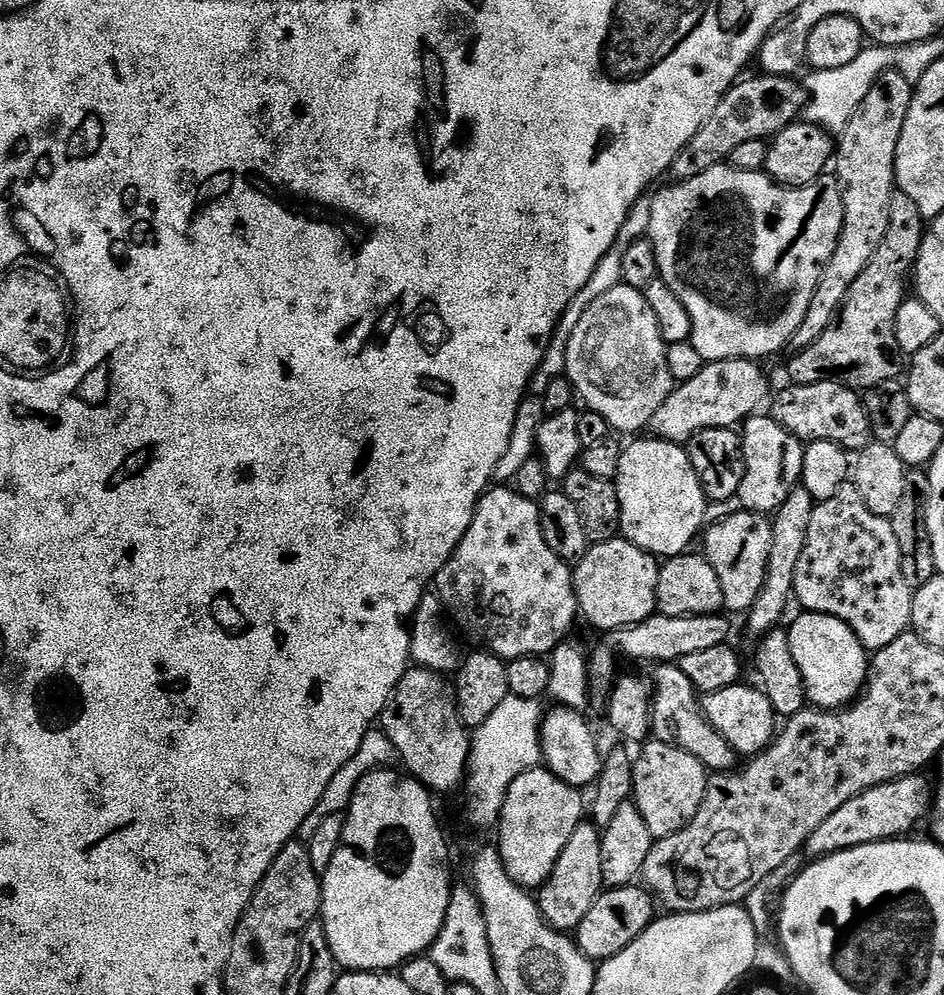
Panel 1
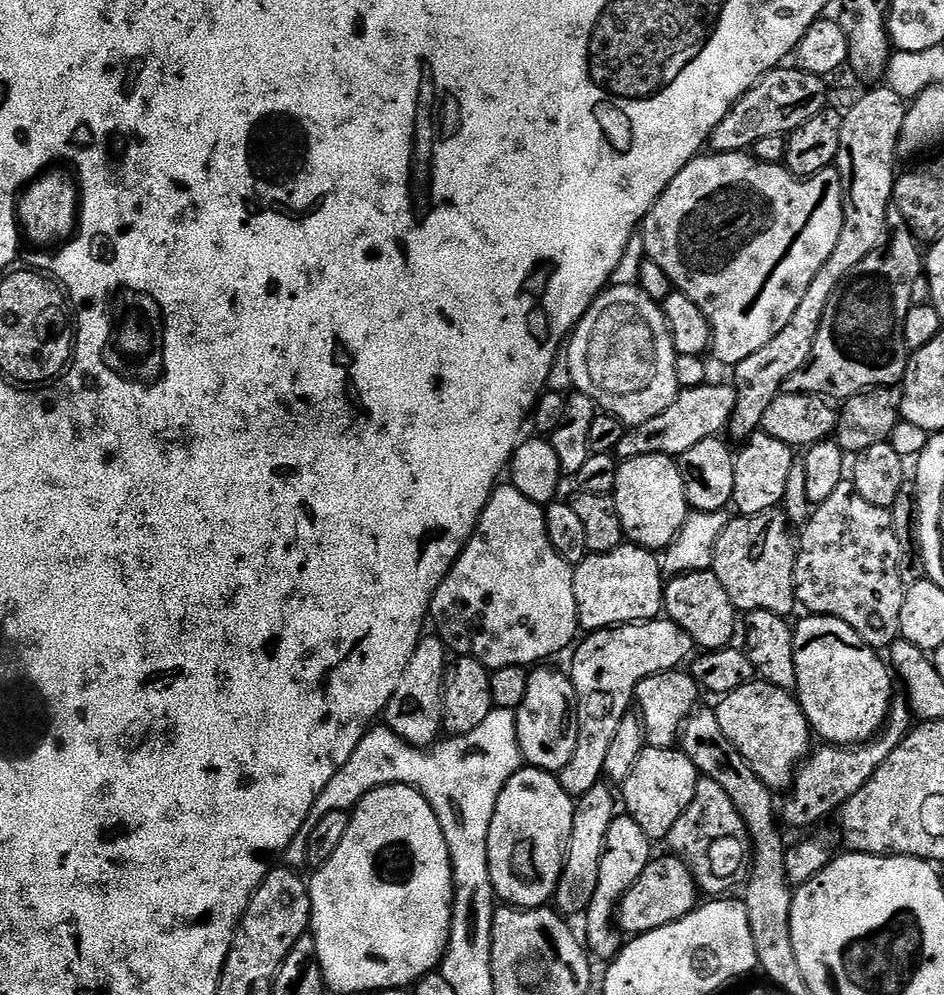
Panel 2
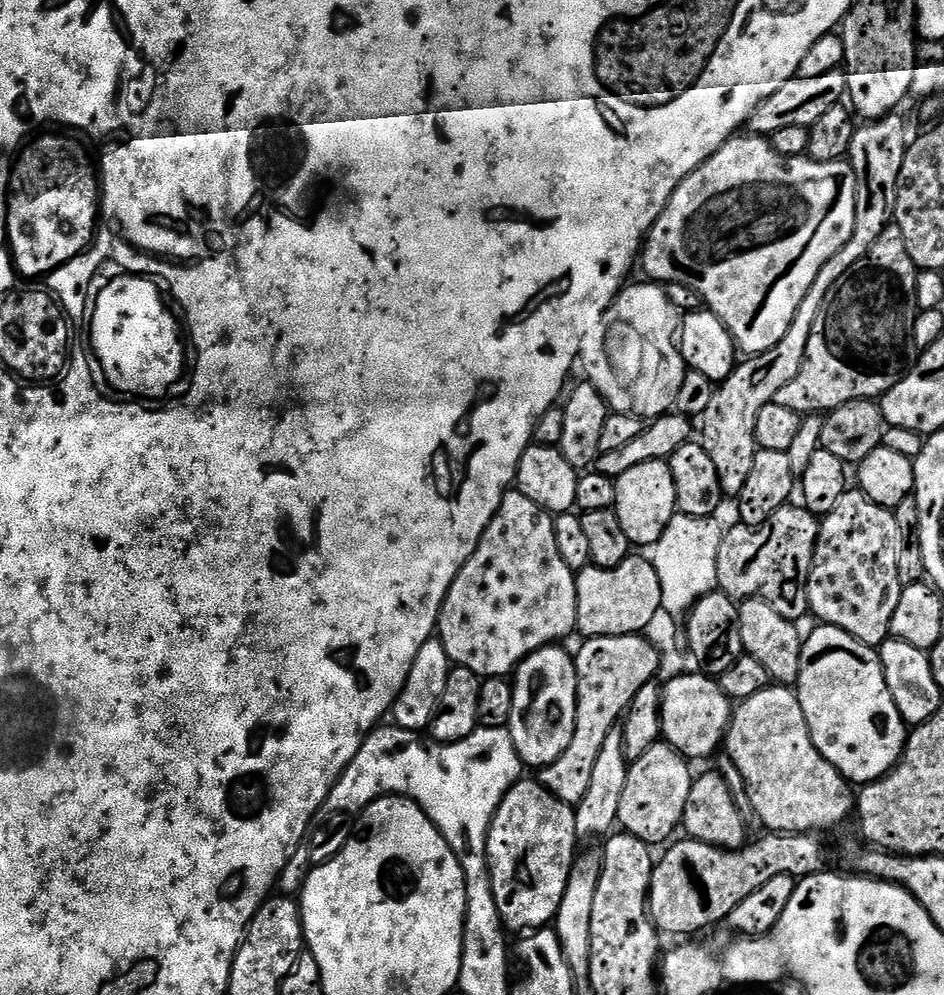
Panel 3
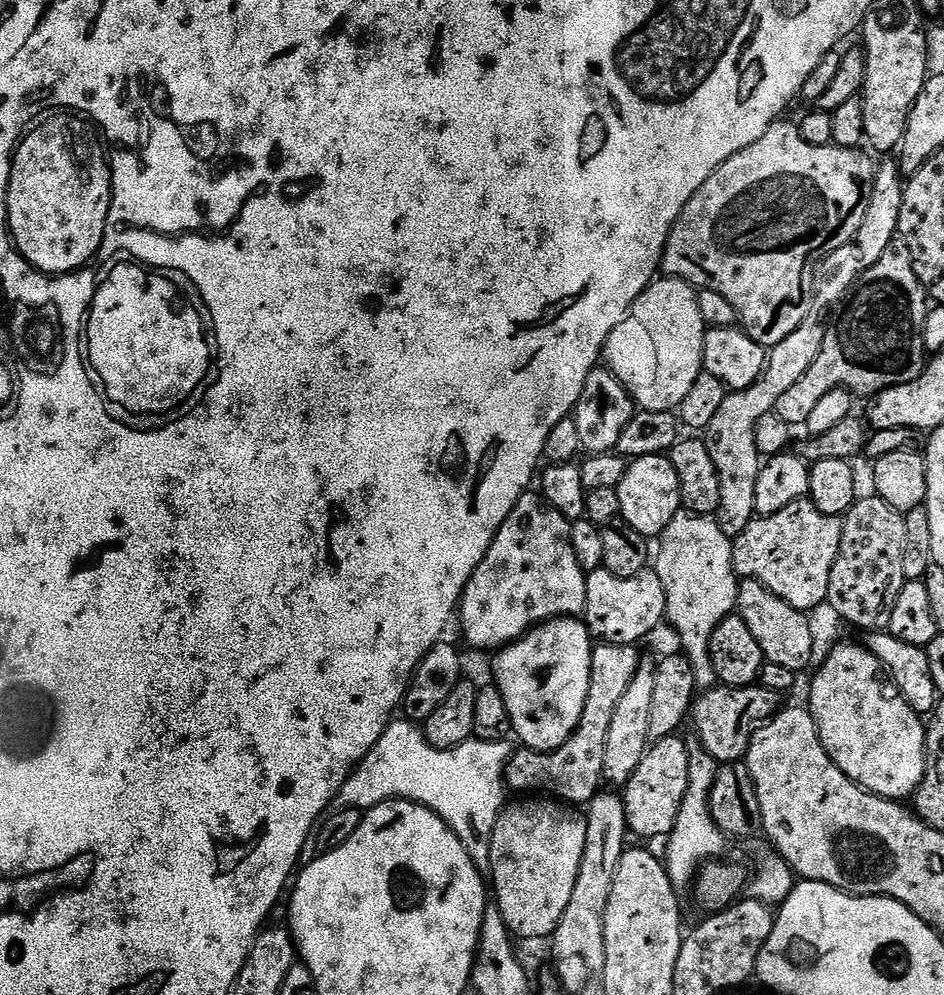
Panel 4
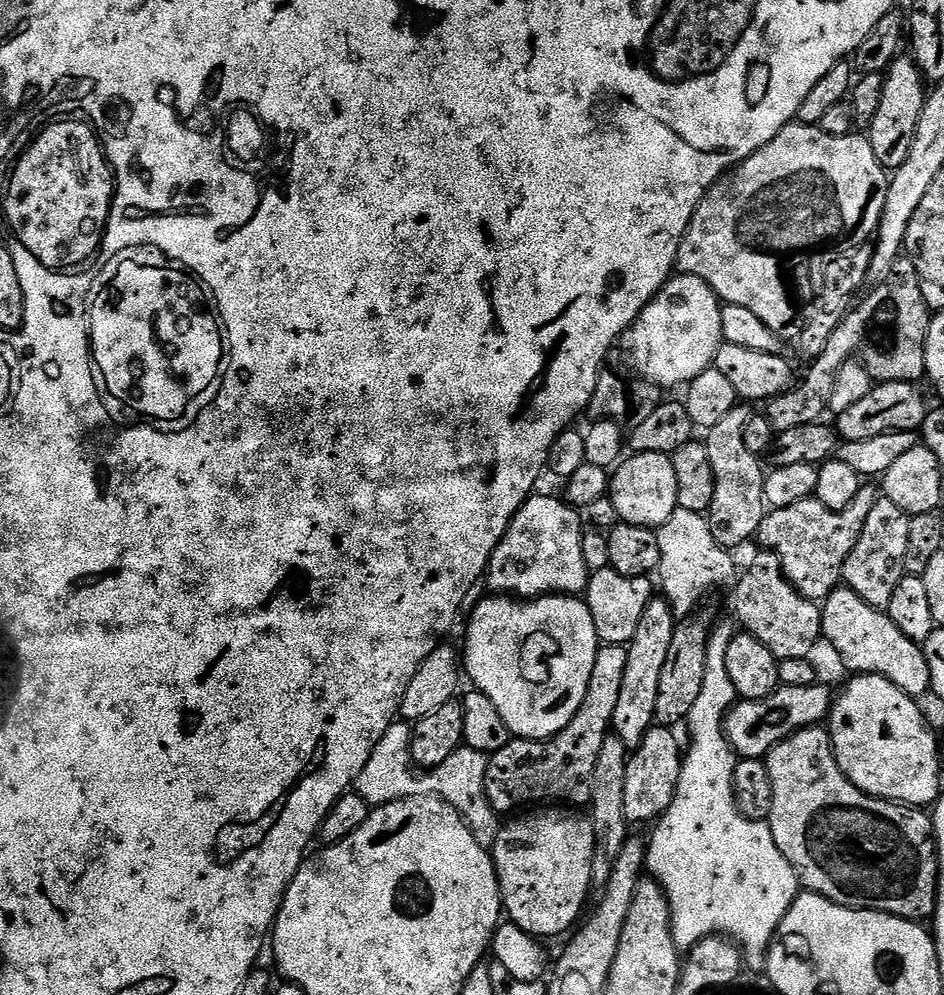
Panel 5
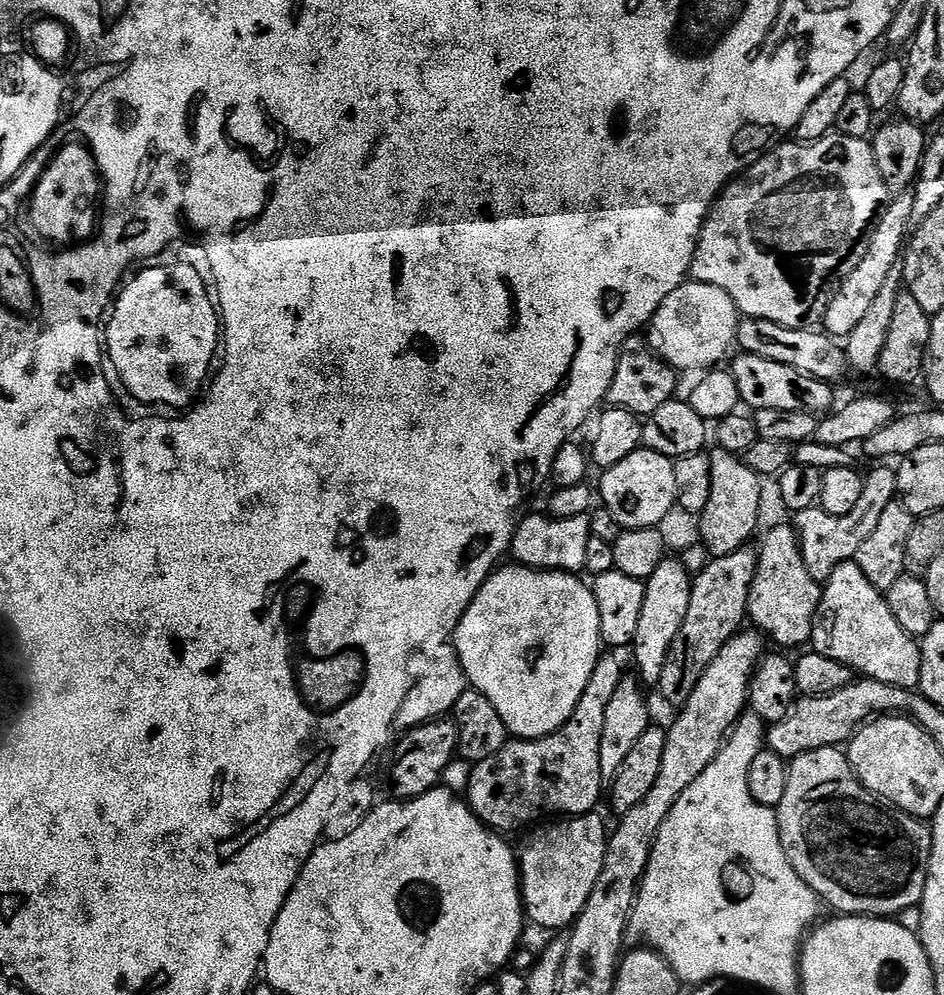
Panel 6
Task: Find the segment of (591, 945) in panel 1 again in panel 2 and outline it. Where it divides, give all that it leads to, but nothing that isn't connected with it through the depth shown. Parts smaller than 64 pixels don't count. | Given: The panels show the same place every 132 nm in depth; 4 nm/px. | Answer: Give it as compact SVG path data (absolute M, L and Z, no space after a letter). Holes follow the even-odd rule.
M671 854L653 858L642 870L638 882L630 886L630 890L620 899L618 905L618 928L621 933L635 938L658 930L662 926L670 926L682 918L686 918L698 906L698 889L692 871Z

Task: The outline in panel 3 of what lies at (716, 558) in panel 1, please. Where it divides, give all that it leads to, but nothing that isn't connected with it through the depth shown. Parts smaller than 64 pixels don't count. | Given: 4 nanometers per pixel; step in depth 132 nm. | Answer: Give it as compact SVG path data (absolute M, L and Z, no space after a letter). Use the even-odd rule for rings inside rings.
M789 502L775 512L765 524L751 528L737 523L723 533L718 550L717 582L719 591L742 600L764 600L782 618L800 622L809 615L808 575L816 560L816 545L820 542L820 520L803 506Z

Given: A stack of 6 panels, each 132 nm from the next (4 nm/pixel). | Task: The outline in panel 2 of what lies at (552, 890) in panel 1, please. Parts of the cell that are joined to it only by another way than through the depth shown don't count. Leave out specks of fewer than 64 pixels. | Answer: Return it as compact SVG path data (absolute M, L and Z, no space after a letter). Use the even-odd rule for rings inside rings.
M601 782L594 786L594 790L589 790L576 800L574 830L570 830L570 846L554 897L555 911L565 917L579 917L587 913L594 898L594 890L598 890L598 870L602 866L602 854L606 850L606 834L610 832L612 821L618 815L618 800L617 797L616 800L612 797L611 791L613 789L607 783Z

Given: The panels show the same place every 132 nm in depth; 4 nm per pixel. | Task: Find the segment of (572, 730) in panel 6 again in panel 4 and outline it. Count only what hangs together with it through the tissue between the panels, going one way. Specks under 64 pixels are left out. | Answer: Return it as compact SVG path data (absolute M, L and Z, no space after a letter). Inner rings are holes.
M600 642L593 647L590 690L580 725L572 731L572 737L554 752L513 751L504 767L504 783L511 791L513 788L520 792L516 794L547 794L568 806L586 806L596 797L604 780L604 751L606 734L610 734L610 718L614 718L614 709L618 707L622 694L626 694L626 686L630 686L642 659L641 653L636 651L631 644Z

